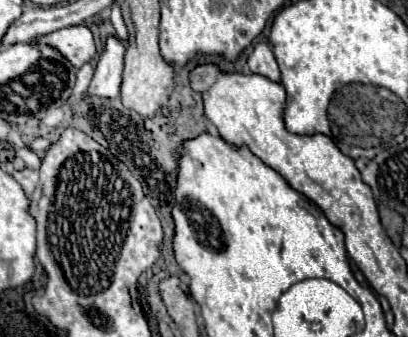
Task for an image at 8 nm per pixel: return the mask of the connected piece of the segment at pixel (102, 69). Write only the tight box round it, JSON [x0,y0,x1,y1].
[89,35,125,97]

